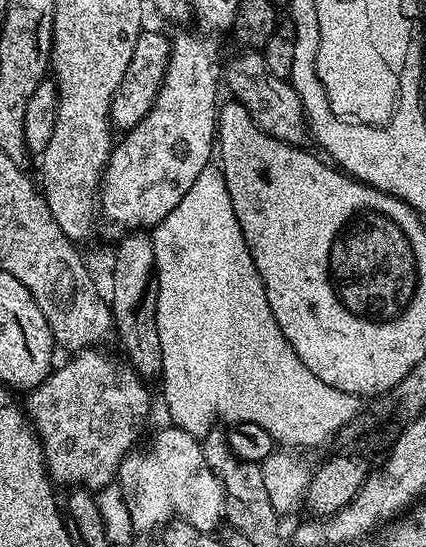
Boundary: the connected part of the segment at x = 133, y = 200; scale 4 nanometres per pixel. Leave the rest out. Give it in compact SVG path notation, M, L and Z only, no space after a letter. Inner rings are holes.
M178 33L173 34L172 37L172 44L170 46L170 62L168 63L168 67L166 68L166 74L164 75L164 83L160 87L160 95L156 95L156 103L152 103L152 111L148 111L148 115L144 115L144 119L140 119L140 123L136 123L136 127L132 127L123 137L122 142L115 144L110 151L110 158L108 159L108 163L106 164L106 170L102 172L102 183L100 186L100 192L98 194L98 204L100 206L100 217L101 220L104 222L107 221L110 224L110 233L114 236L114 239L121 238L123 235L131 232L131 231L146 231L149 230L151 227L158 225L164 219L164 215L168 215L168 211L172 211L172 207L176 207L176 203L180 203L180 199L184 199L184 195L186 192L190 190L192 187L192 183L196 183L196 178L200 176L200 171L204 171L205 169L211 168L212 161L210 161L210 156L213 158L216 153L216 134L218 131L218 110L220 108L220 100L218 101L218 85L220 89L220 82L223 80L224 77L224 65L223 62L220 60L218 62L218 45L216 42L213 41L212 38L209 37L206 33Z

